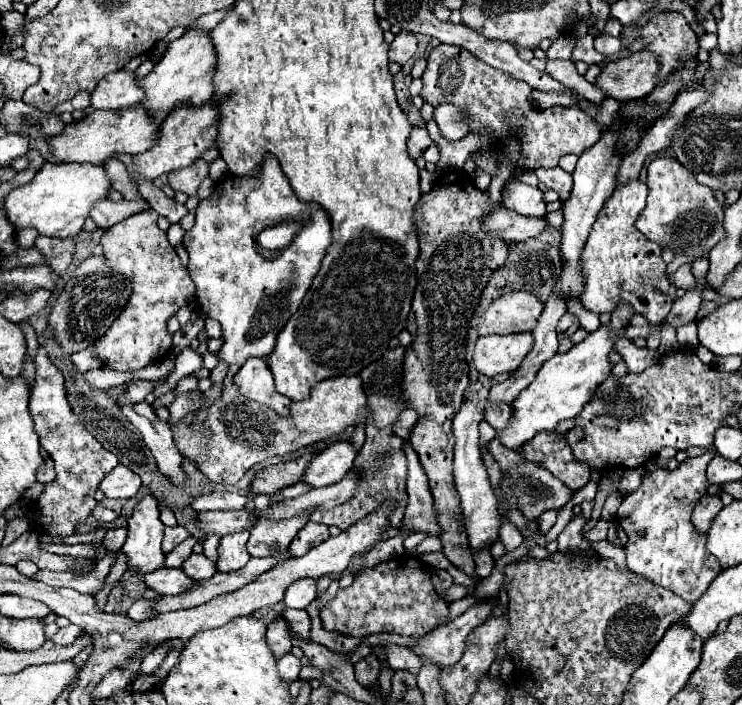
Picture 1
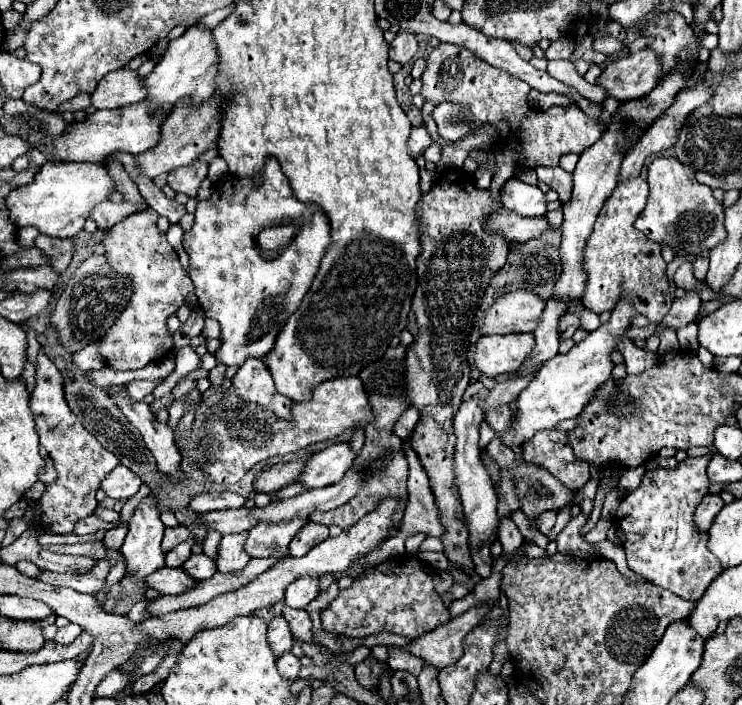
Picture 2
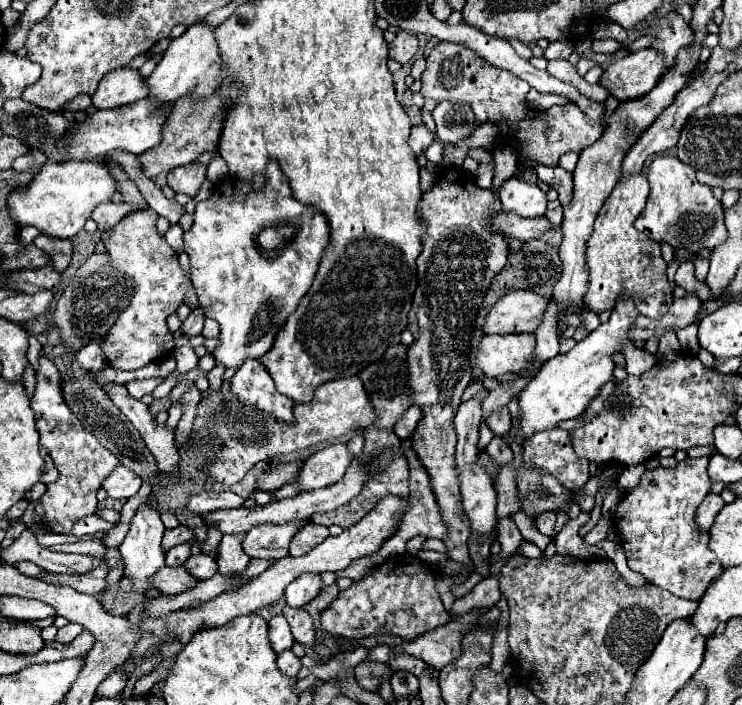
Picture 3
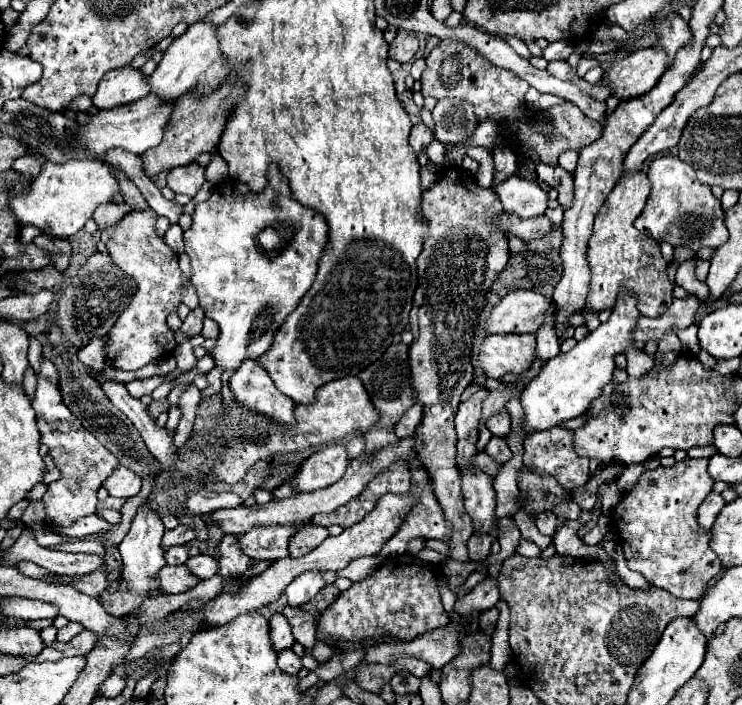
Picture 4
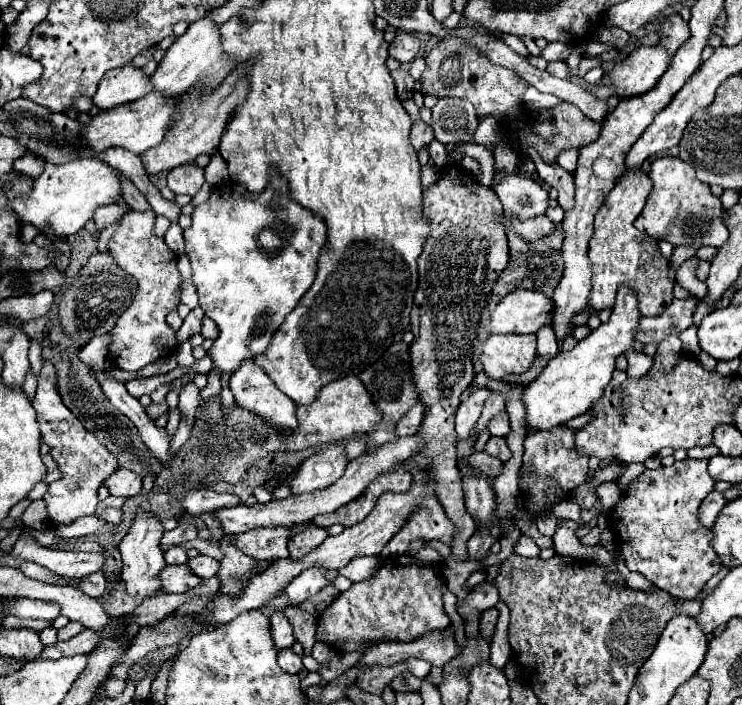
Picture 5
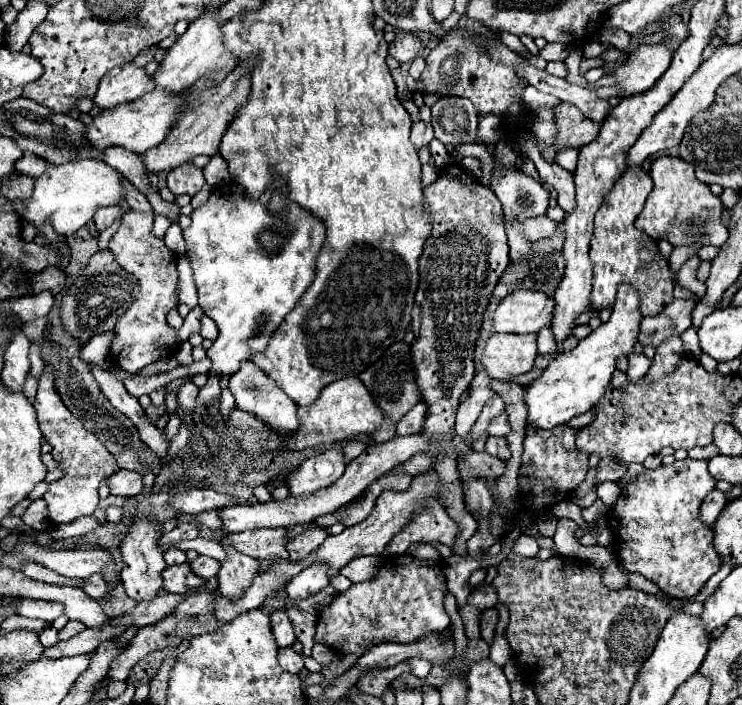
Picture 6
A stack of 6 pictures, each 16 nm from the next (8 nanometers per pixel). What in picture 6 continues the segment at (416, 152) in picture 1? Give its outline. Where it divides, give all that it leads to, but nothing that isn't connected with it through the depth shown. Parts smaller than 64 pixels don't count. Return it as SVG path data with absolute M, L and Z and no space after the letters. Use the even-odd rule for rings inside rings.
M420 120L420 122L416 122L416 124L412 126L410 140L412 140L412 144L414 144L416 148L422 148L422 146L430 144L432 138L434 138L434 130L432 130L430 124L424 124L424 122Z

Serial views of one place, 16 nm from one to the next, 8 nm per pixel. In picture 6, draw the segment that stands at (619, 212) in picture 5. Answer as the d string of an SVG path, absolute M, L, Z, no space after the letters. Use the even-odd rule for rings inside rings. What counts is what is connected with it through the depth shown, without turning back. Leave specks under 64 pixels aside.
M628 168L614 184L594 220L594 236L590 242L590 260L594 264L590 306L604 310L614 304L620 284L630 284L640 292L640 310L644 316L660 314L672 300L674 282L670 278L668 260L660 254L658 244L634 228L634 220L644 208L644 202L652 190L652 180L642 168Z

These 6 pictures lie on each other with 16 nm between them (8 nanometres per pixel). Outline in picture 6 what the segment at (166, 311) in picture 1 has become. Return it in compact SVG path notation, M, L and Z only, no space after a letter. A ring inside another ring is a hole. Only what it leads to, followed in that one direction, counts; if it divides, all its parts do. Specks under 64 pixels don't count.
M126 212L122 216L122 222L116 230L116 234L108 242L108 250L112 250L114 260L138 278L140 294L130 304L128 312L120 316L114 328L114 340L110 344L110 356L116 358L118 368L126 372L138 372L144 366L148 366L154 360L160 360L162 356L172 356L178 348L176 330L166 324L166 314L178 306L178 268L176 268L176 256L174 252L164 244L162 238L156 238L152 234L154 214L146 212Z

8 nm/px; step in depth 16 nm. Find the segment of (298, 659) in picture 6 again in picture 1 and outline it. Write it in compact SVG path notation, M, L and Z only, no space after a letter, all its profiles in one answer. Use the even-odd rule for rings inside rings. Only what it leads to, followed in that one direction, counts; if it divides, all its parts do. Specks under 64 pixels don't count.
M292 654L284 656L282 660L278 660L278 674L284 682L296 682L298 680L298 672L300 672L300 660Z

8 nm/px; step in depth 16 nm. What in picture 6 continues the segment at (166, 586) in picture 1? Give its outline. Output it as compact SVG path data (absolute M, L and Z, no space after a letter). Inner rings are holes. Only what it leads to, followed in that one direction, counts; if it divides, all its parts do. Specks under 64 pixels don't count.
M180 564L180 566L166 566L162 572L162 588L166 592L172 594L184 594L192 588L198 588L204 584L204 580L200 576L196 576L188 564Z

